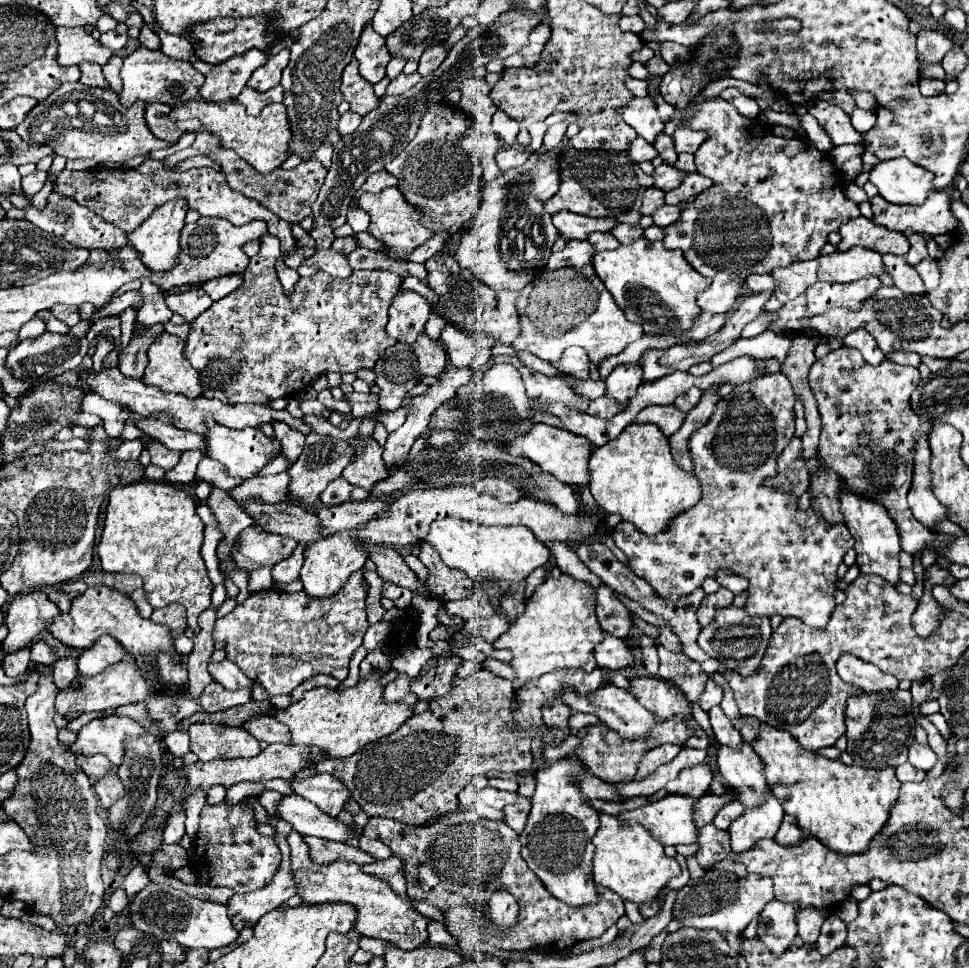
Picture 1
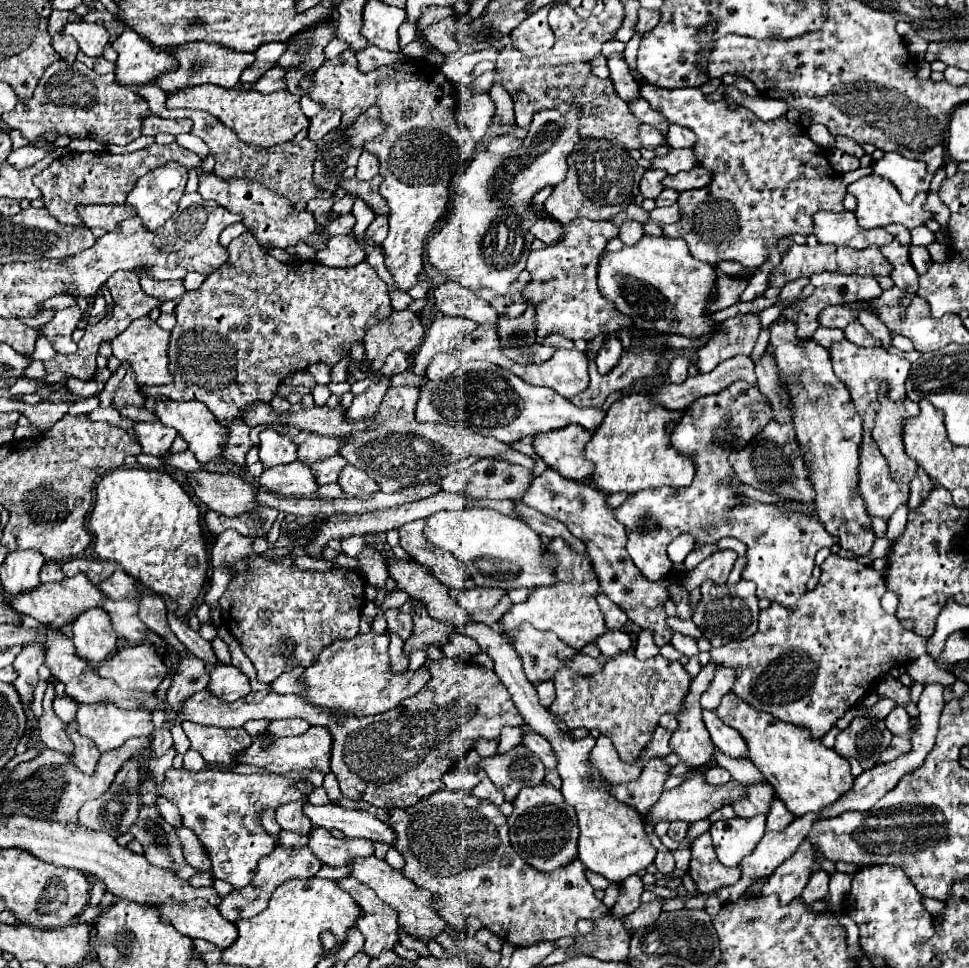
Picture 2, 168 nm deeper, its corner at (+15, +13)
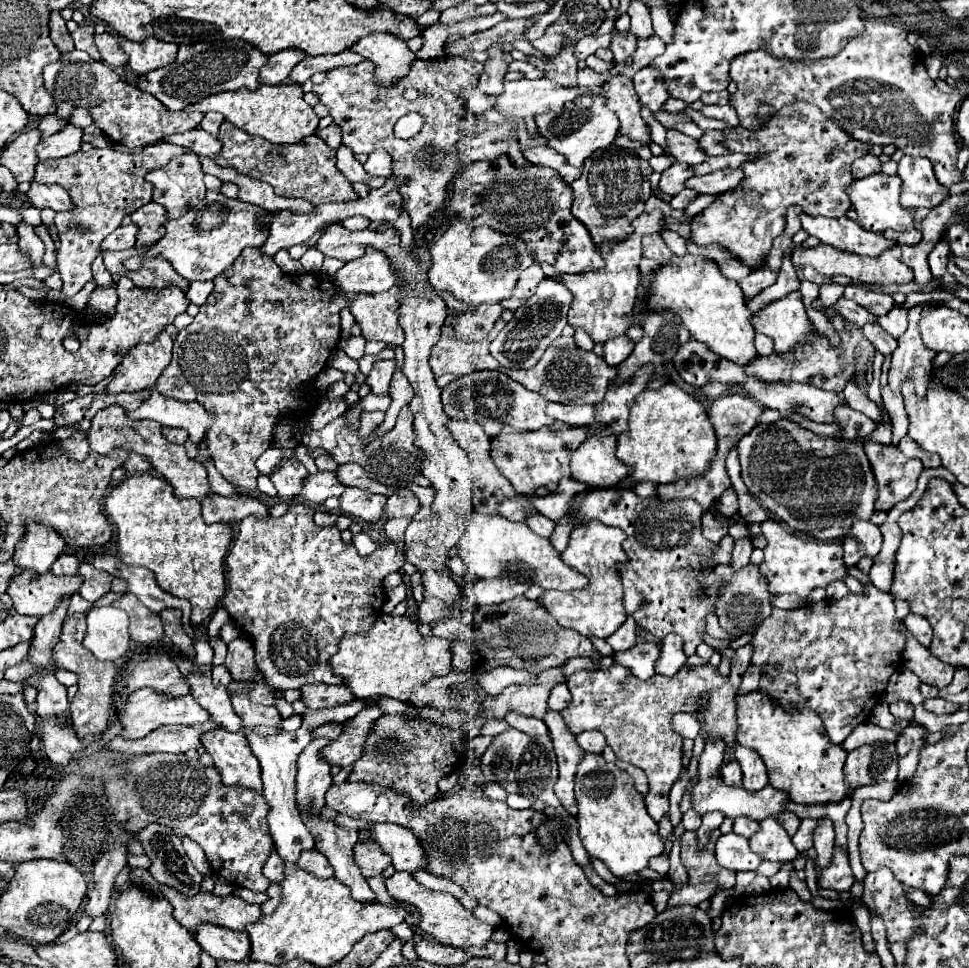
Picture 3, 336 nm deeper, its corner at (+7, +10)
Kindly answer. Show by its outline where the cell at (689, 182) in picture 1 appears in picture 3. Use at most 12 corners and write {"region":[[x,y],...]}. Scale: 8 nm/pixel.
{"region":[[724,169],[692,177],[686,187],[720,195],[736,189],[742,169]]}

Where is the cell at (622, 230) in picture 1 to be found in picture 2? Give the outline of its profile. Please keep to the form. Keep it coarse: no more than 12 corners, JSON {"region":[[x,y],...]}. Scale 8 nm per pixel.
{"region":[[626,220],[618,238],[624,244],[636,244],[642,236],[640,222]]}

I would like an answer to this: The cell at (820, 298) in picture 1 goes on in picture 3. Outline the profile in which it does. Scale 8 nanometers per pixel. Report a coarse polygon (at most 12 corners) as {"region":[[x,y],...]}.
{"region":[[846,287],[844,297],[874,317],[888,315],[892,295]]}

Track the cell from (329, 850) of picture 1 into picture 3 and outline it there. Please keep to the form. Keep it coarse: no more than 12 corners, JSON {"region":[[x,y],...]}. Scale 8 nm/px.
{"region":[[374,841],[356,843],[354,863],[370,879],[390,865]]}

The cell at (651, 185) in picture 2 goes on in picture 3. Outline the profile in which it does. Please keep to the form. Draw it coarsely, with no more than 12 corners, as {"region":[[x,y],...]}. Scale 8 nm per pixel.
{"region":[[672,163],[660,189],[678,195],[694,173],[684,163]]}

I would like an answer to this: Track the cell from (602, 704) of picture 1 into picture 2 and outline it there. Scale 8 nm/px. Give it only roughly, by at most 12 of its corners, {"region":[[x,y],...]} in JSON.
{"region":[[528,626],[512,640],[532,684],[570,668],[592,676],[600,660],[574,652],[552,632]]}

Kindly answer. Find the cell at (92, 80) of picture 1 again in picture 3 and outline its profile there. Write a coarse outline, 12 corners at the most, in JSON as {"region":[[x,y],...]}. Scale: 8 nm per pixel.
{"region":[[60,11],[50,15],[50,39],[62,53],[74,51]]}

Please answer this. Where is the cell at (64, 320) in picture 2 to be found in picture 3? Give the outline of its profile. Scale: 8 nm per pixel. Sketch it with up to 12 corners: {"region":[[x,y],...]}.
{"region":[[116,281],[96,287],[90,301],[96,311],[110,313],[118,303]]}

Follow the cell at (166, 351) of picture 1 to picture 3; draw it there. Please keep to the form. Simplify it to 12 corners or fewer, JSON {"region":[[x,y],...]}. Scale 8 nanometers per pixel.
{"region":[[164,331],[116,367],[106,393],[152,387],[172,359]]}

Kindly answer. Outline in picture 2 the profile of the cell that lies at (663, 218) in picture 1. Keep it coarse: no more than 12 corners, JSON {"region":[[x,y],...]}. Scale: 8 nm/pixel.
{"region":[[664,188],[656,198],[656,206],[672,206],[678,192]]}

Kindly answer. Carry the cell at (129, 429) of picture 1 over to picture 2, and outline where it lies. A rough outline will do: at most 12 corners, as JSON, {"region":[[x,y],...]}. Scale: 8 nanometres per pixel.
{"region":[[134,422],[144,454],[164,456],[178,432],[156,422]]}

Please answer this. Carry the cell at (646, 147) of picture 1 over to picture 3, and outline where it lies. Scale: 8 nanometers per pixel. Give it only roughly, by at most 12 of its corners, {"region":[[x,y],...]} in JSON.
{"region":[[668,129],[668,151],[678,161],[698,165],[708,159],[696,139]]}

